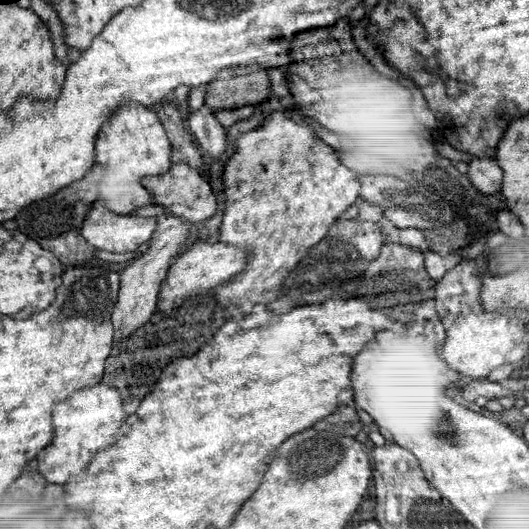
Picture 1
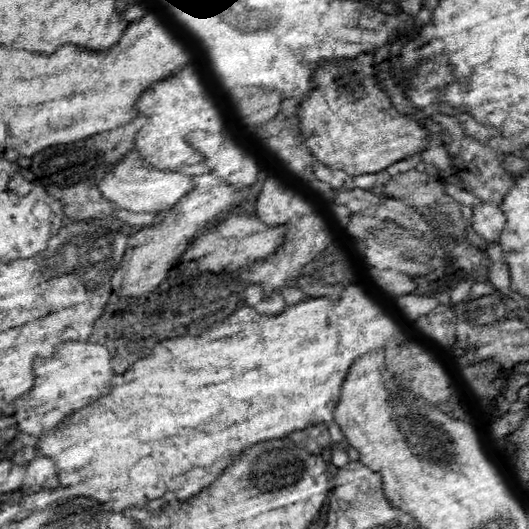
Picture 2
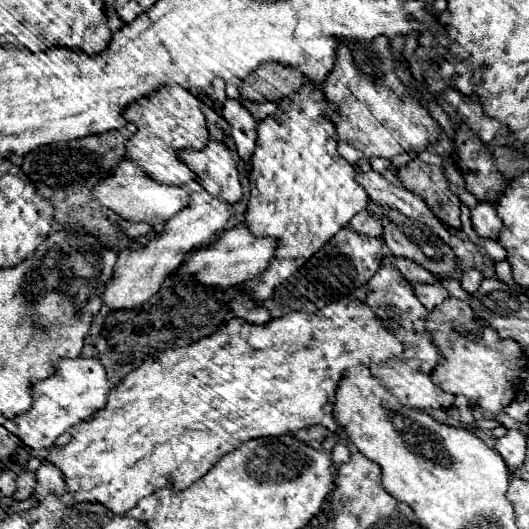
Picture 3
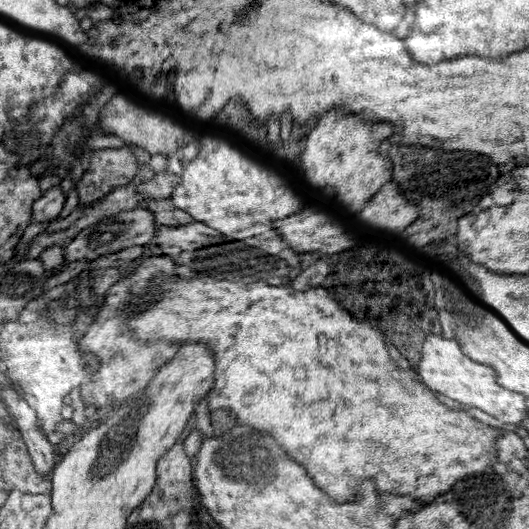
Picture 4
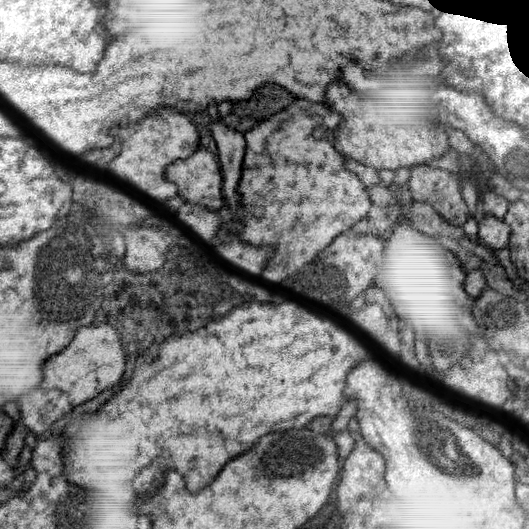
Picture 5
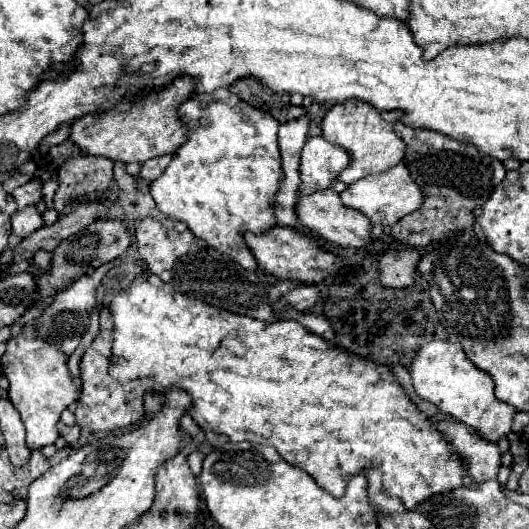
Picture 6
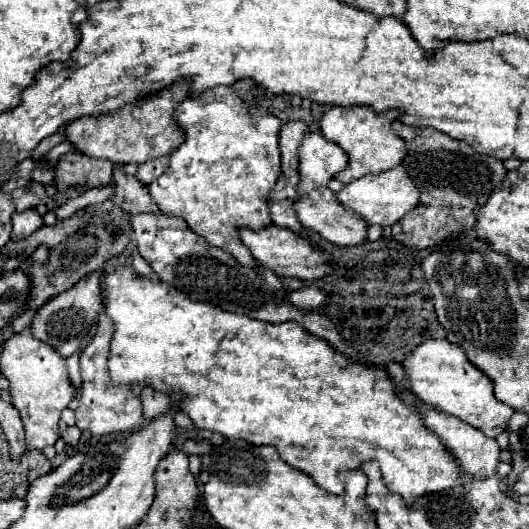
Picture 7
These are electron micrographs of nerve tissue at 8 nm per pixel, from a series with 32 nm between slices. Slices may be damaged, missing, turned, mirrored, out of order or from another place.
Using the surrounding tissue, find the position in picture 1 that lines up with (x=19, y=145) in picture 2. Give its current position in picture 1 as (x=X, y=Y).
(x=0, y=209)

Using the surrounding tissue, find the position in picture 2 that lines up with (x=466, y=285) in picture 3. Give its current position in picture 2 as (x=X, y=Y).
(x=457, y=292)

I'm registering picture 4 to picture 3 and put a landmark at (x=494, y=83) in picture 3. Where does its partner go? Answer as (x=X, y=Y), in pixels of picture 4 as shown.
(x=54, y=64)

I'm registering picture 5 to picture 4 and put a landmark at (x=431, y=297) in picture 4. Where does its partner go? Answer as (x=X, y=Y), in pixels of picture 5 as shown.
(x=109, y=294)

